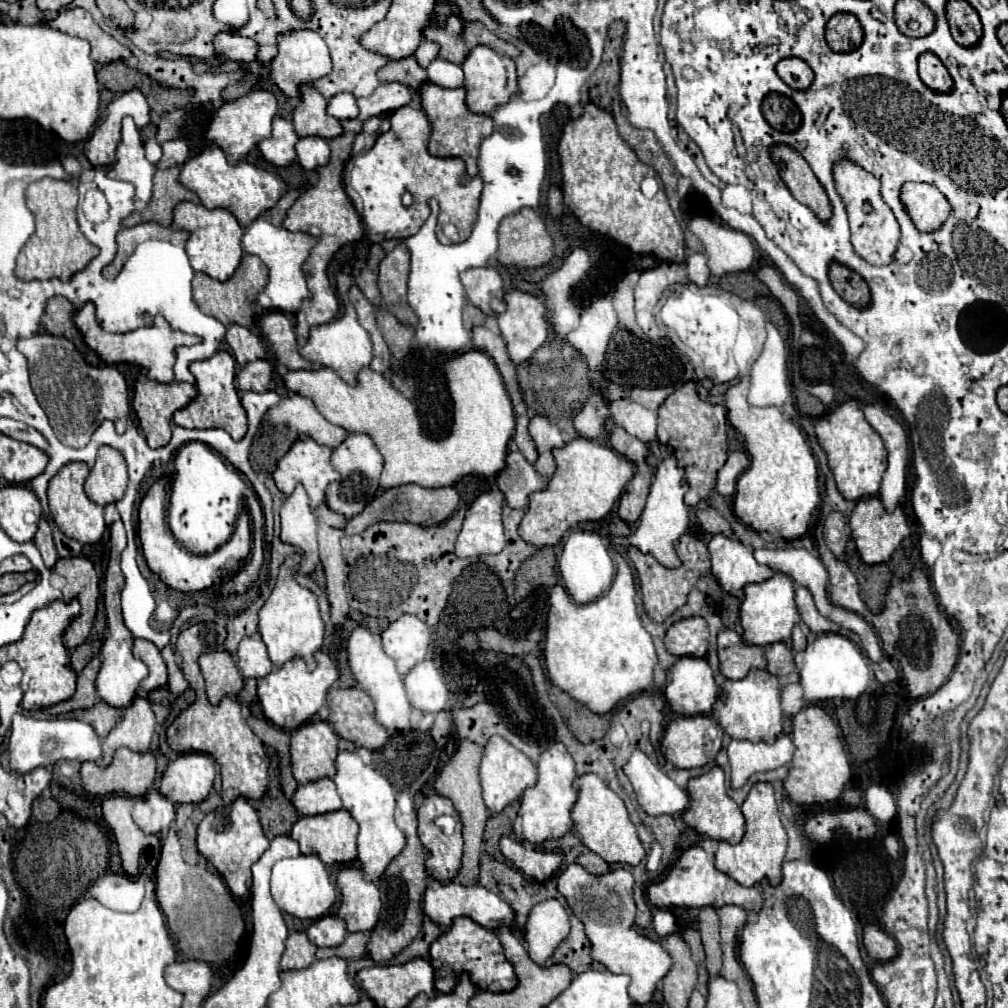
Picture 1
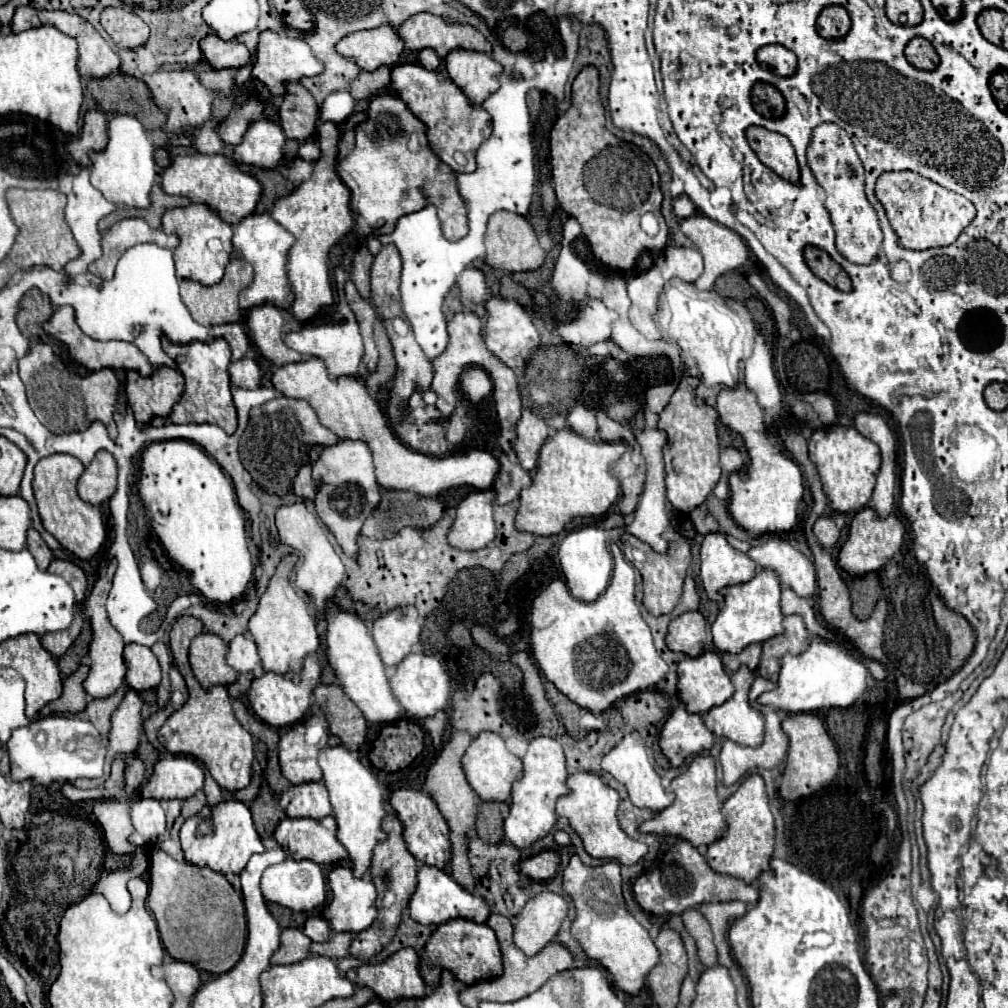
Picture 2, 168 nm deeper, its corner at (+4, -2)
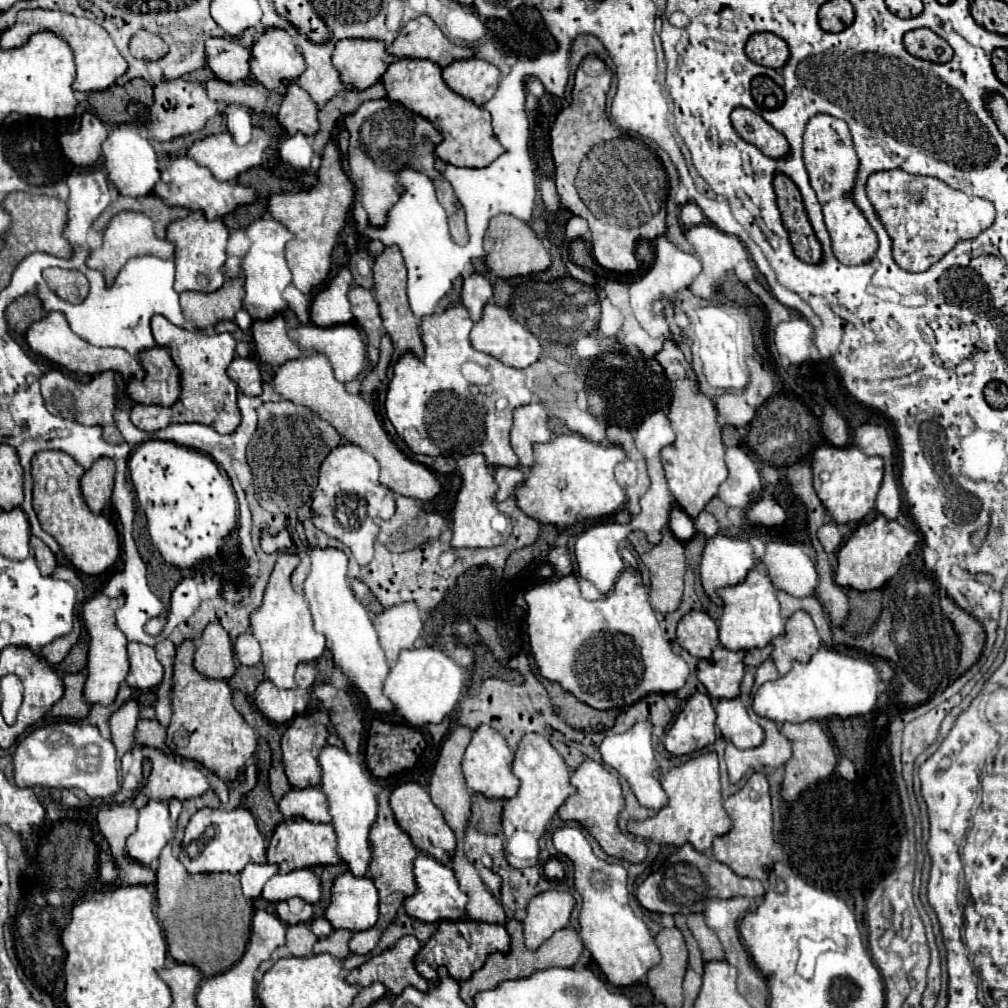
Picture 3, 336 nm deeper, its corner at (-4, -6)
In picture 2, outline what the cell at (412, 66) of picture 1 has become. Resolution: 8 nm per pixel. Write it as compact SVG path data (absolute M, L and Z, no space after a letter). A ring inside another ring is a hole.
M380 66L374 72L360 72L358 78L350 84L350 94L356 100L372 96L376 90L390 84L390 70L392 70L392 66Z

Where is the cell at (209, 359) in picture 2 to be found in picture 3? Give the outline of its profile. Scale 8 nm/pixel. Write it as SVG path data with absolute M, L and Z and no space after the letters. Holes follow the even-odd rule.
M156 314L150 320L150 328L156 344L170 348L170 356L180 370L180 398L168 408L136 404L130 414L132 424L138 426L140 430L154 432L174 422L200 422L214 428L218 434L232 434L240 424L240 410L236 404L236 384L228 378L226 368L234 360L236 340L228 332L204 334L200 330L186 330L186 328L174 326L160 314ZM218 402L224 404L224 412L220 414L216 412Z

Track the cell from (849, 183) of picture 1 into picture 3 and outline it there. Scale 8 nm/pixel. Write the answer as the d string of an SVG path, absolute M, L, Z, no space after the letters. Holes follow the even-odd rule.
M830 114L812 116L804 130L802 158L806 172L810 176L810 184L824 212L824 224L832 240L832 254L838 258L838 262L848 266L870 262L878 248L878 238L870 224L866 222L866 218L862 216L862 212L848 198L858 170L858 156L854 152L850 128L846 126L846 122Z

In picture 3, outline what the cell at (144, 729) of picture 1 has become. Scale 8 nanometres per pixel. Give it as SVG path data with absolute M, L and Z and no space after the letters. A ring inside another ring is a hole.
M135 700L126 702L110 716L112 744L118 750L118 758L122 758L134 746L134 730L140 718L140 708Z

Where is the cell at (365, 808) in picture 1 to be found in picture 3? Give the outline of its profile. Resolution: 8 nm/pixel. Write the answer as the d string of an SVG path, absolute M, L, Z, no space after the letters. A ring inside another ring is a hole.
M326 744L318 754L318 762L322 768L320 788L328 798L332 826L338 836L338 856L348 864L354 876L364 876L372 856L368 844L368 832L378 812L376 794L372 792L372 776L362 762L356 762L344 748L338 746Z

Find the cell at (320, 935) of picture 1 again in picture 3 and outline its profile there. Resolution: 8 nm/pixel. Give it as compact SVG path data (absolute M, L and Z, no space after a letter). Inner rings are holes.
M314 918L314 920L310 922L310 928L312 928L312 932L314 932L318 938L326 938L326 936L334 930L326 918Z

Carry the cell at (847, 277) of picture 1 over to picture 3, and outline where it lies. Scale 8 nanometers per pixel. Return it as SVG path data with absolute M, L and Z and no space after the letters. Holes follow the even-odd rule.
M782 172L774 174L774 192L776 192L776 202L782 214L782 222L784 228L790 234L790 242L794 248L794 254L810 264L820 262L822 258L822 250L820 250L820 242L814 236L814 230L808 222L806 216L806 208L802 204L802 196L796 188L796 184Z

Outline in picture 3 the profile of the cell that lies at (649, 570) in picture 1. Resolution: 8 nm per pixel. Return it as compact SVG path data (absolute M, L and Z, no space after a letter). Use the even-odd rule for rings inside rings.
M666 528L662 530L662 542L650 546L640 554L642 562L650 570L650 604L658 612L674 612L682 600L686 558L684 546L674 534Z

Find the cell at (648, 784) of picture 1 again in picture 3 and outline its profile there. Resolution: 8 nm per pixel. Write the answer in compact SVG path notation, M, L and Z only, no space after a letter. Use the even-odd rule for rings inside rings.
M636 722L630 730L626 730L624 734L612 734L612 736L606 736L600 744L600 754L602 754L602 760L606 764L610 764L614 770L618 770L628 786L632 788L634 796L638 798L638 802L644 806L644 808L650 808L650 810L660 810L662 806L666 806L668 798L666 798L666 792L662 790L660 782L658 782L658 776L656 776L656 760L654 760L654 750L652 750L652 726L650 722Z

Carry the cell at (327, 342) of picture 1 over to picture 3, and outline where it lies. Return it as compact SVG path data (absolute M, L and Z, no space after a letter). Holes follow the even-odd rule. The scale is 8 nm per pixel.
M308 324L308 326L298 326L298 328L292 328L290 332L290 338L304 350L314 350L314 352L320 352L324 356L328 356L332 368L334 368L334 374L340 382L350 382L354 380L358 374L362 374L364 366L366 366L366 346L362 342L362 336L360 336L360 330L354 326L354 324L338 324L338 326L314 326L314 324Z

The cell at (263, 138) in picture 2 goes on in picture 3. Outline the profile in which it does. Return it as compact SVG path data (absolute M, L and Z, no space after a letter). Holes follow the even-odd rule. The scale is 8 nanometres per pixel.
M254 128L252 130L252 140L246 146L234 144L228 132L220 132L220 134L212 134L212 136L204 136L202 140L196 140L186 150L186 156L190 156L192 160L196 160L200 166L208 166L216 180L220 180L220 182L234 182L236 176L242 174L244 170L254 168L254 166L260 166L262 162L268 160L266 152L264 152L268 146L272 146L274 150L278 150L278 140L270 138L262 128Z

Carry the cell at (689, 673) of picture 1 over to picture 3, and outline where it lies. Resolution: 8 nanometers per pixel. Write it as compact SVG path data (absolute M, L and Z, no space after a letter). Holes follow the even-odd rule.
M718 646L712 652L712 661L701 660L697 665L697 677L706 686L712 698L736 698L746 664L742 662L744 650L732 652L724 646Z

